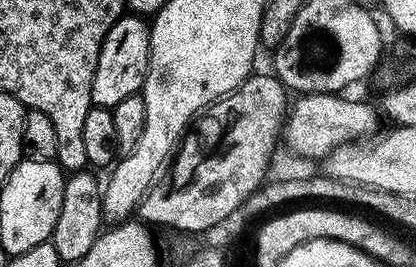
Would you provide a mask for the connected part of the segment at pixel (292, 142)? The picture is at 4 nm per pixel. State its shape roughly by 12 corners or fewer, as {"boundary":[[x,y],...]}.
{"boundary":[[301,94],[282,132],[302,158],[323,160],[376,127],[376,111]]}

